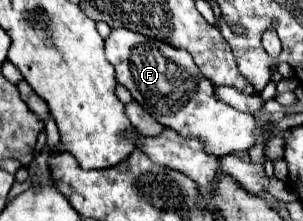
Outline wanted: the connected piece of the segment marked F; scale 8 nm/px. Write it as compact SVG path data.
M118 28L106 38L106 58L116 68L116 80L126 86L132 98L164 128L172 128L180 132L180 136L204 140L204 148L218 158L232 152L244 152L256 144L258 124L254 116L224 104L216 96L216 86L202 76L184 48L172 48L170 44Z

